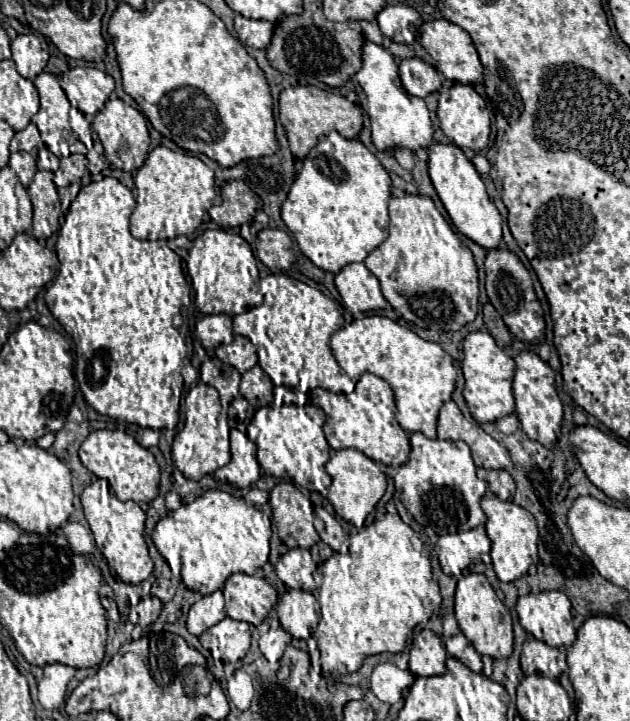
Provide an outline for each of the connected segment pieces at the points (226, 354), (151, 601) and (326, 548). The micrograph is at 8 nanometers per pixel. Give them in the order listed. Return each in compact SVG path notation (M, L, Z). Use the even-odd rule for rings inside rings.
M234 335L234 341L230 345L222 345L220 349L215 350L215 356L223 363L234 365L240 373L258 365L256 347L250 343L250 339L242 335Z
M150 596L141 600L135 607L131 608L130 611L137 611L139 617L137 624L142 627L147 627L158 619L162 607L163 603L157 597Z
M320 541L320 543L316 543L316 545L310 549L310 553L312 553L312 559L314 559L316 563L324 563L334 551L330 549L330 545L326 545L324 541Z

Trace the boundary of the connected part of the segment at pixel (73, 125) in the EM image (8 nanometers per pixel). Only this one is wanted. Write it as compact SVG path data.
M40 73L34 79L34 85L36 85L38 93L40 93L40 111L32 117L32 121L40 129L42 141L48 145L48 149L58 158L68 157L76 153L86 155L88 149L79 140L78 136L90 137L91 124L81 111L71 106L66 93L64 93L64 89L60 87L60 83L56 79L56 75L52 75L52 73Z

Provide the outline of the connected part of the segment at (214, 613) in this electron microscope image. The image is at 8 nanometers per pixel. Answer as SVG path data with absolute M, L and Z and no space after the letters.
M214 591L190 607L186 625L192 635L200 635L212 625L216 625L218 621L222 621L224 617L226 617L226 611L224 611L222 591Z

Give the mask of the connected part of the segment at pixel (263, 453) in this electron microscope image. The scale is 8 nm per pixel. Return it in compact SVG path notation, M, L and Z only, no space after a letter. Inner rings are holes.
M284 405L284 407L262 407L254 413L254 419L248 425L248 437L258 447L258 463L260 467L278 479L284 479L284 473L292 483L328 495L328 487L332 483L324 465L330 459L330 445L324 437L324 421L326 415L316 405Z

